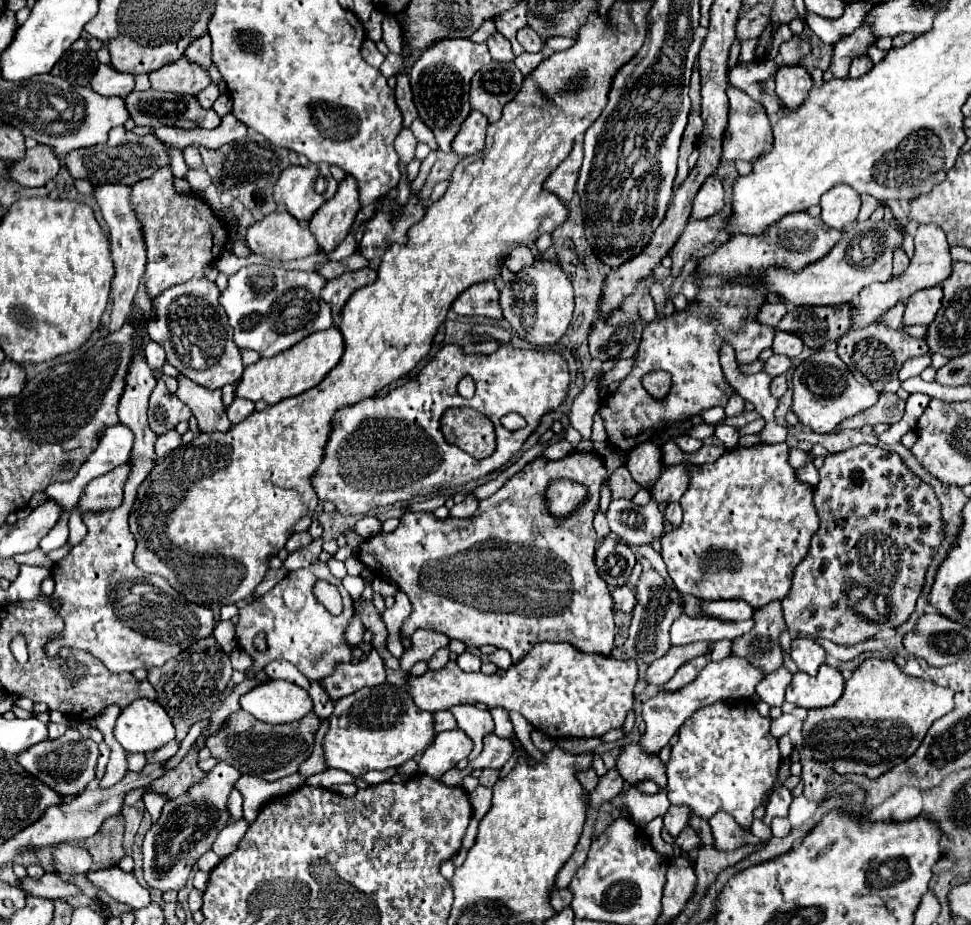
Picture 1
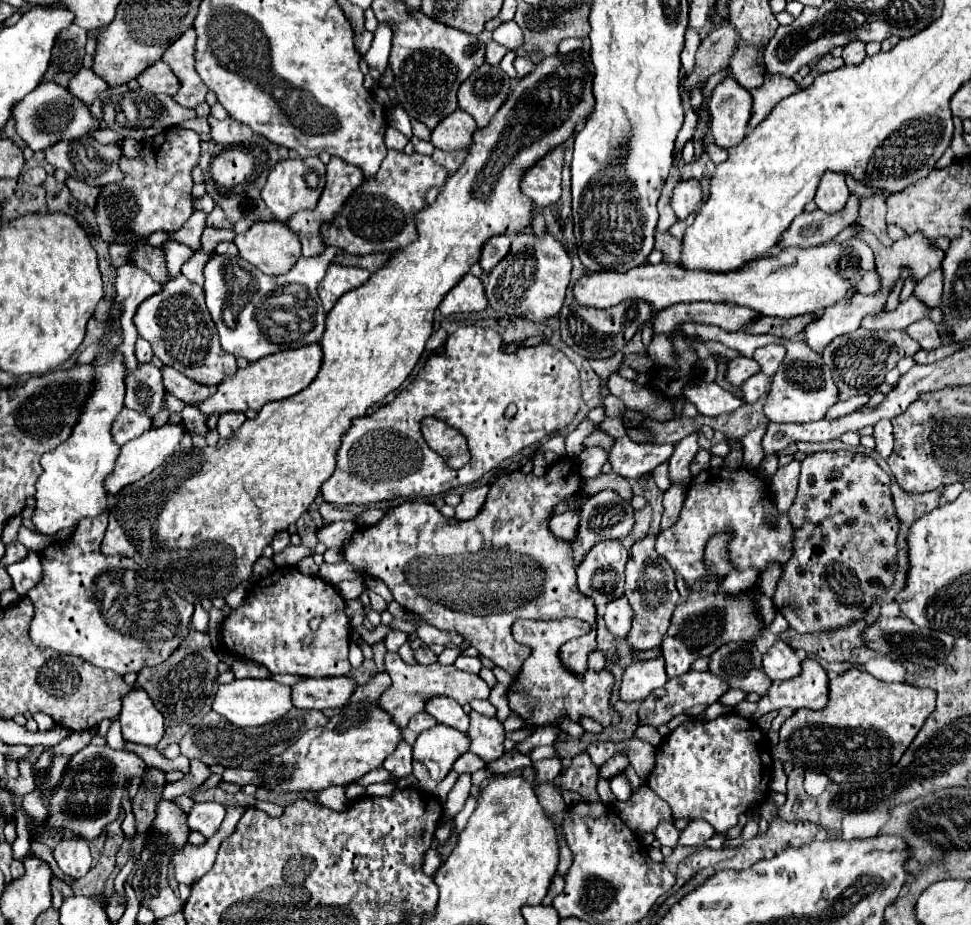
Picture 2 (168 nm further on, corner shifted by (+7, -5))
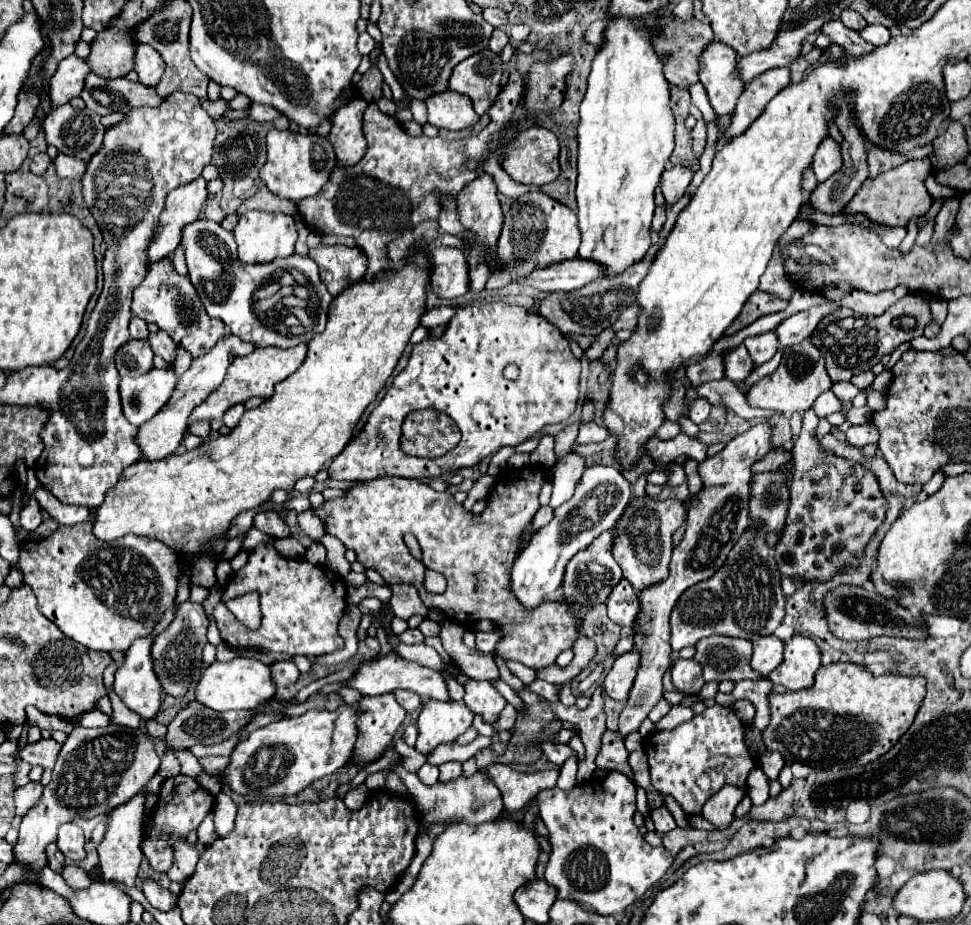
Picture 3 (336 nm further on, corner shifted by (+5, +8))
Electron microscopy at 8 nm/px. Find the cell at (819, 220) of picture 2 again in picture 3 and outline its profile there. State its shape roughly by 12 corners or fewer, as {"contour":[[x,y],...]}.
{"contour":[[838,102],[842,170],[818,184],[808,206],[838,216],[868,178],[866,140]]}

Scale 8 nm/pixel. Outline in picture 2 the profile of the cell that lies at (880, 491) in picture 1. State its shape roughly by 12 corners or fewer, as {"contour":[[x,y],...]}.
{"contour":[[864,453],[800,463],[796,631],[858,621],[894,581],[890,477]]}

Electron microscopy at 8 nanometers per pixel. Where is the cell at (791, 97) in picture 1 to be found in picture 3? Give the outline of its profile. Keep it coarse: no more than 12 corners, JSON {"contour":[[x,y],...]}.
{"contour":[[788,68],[766,70],[738,98],[724,134],[742,134],[790,84]]}

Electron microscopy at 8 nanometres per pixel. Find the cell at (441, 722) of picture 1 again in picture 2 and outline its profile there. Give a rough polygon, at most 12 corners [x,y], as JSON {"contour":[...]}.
{"contour":[[416,713],[408,721],[408,729],[422,733],[436,725],[428,713]]}

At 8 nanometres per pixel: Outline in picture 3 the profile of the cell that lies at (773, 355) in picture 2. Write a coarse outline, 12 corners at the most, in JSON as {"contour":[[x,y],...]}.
{"contour":[[774,332],[746,338],[754,364],[764,364],[778,352]]}

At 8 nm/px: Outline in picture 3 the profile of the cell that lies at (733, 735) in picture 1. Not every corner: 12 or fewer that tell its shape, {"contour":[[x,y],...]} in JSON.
{"contour":[[714,704],[644,740],[650,778],[686,814],[746,787],[746,726]]}

